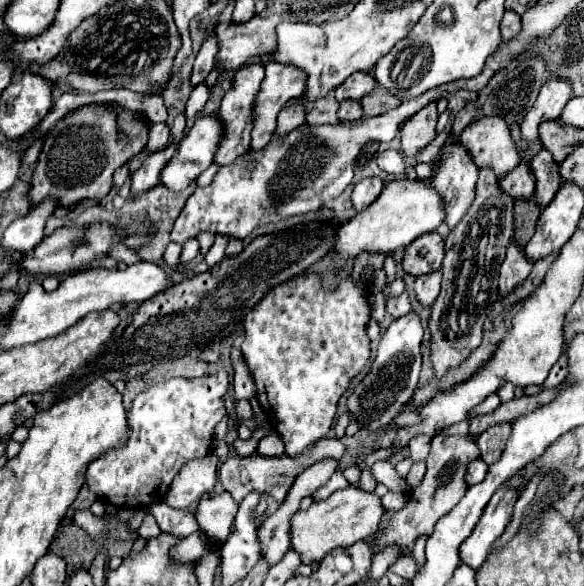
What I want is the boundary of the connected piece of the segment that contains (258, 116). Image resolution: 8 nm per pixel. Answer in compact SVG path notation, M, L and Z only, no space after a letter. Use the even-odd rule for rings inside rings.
M268 62L262 92L258 94L258 104L254 108L254 132L252 150L262 150L272 138L276 128L276 116L290 98L302 96L306 92L308 74L292 64Z

